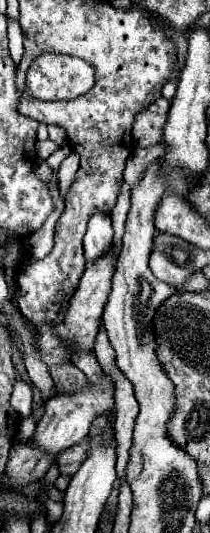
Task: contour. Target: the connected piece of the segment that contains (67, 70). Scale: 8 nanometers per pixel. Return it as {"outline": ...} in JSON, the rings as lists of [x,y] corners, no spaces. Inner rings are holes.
{"outline":[[[41,55],[33,63],[33,79],[27,81],[27,93],[43,101],[75,99],[95,85],[95,69],[69,55]]]}

